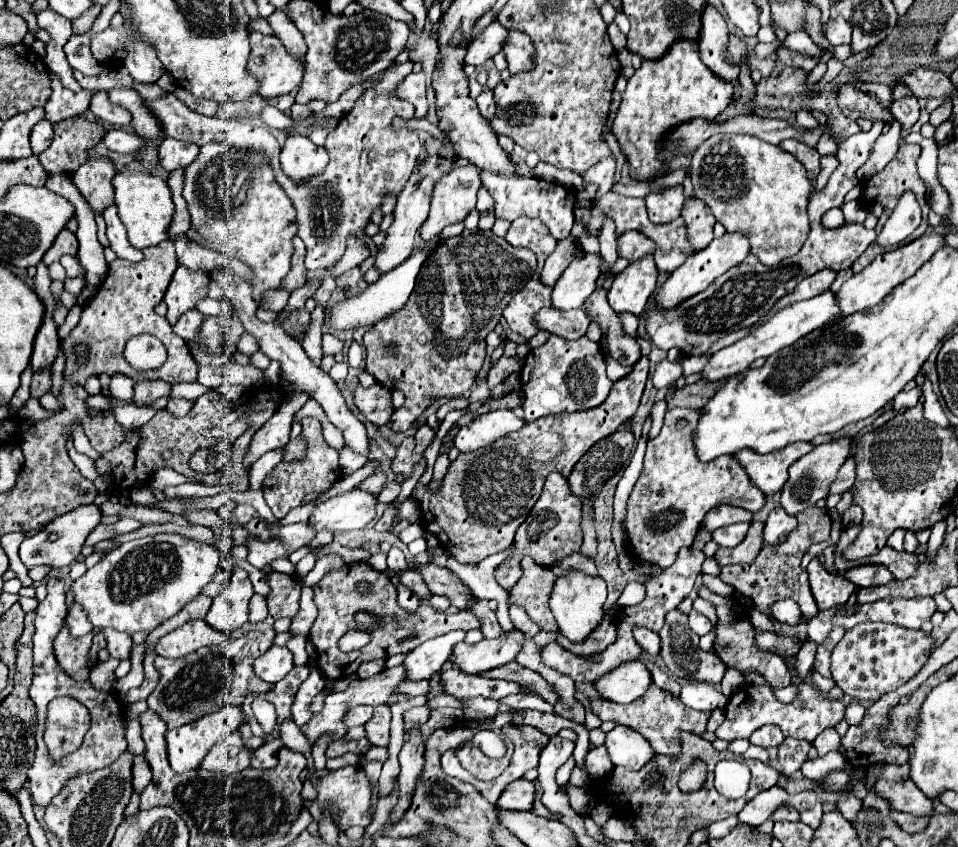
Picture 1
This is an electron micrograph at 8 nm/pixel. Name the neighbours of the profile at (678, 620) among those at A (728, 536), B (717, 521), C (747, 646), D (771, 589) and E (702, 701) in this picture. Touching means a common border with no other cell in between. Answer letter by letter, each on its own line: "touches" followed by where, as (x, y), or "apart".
A: apart
B: apart
C: touches (719, 658)
D: apart
E: touches (700, 681)

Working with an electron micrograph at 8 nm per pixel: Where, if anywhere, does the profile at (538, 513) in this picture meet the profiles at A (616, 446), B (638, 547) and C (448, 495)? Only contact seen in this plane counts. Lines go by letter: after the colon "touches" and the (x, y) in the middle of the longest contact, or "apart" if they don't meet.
A: touches (572, 492)
B: apart
C: touches (536, 500)

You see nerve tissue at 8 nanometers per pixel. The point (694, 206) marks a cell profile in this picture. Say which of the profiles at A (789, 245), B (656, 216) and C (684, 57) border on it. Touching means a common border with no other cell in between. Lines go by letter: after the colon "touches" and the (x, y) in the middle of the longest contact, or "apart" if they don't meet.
A: touches (707, 206)
B: touches (681, 209)
C: apart

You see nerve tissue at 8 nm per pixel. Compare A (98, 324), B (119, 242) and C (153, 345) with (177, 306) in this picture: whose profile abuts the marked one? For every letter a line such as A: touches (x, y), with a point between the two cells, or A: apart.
A: touches (170, 282)
B: apart
C: apart

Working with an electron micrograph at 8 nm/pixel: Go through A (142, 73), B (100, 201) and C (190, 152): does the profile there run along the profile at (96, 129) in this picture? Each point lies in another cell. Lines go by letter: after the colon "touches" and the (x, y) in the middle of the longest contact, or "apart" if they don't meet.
A: apart
B: touches (80, 166)
C: apart

